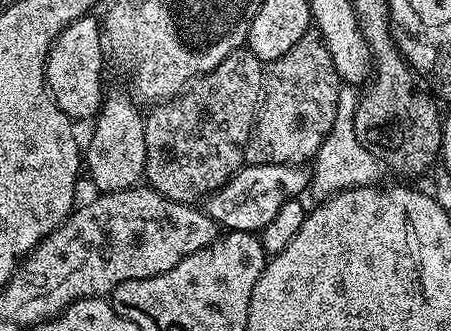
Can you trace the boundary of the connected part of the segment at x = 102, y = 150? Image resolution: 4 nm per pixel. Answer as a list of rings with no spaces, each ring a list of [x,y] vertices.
[[[110,91],[104,99],[103,107],[94,117],[95,129],[91,132],[91,141],[85,144],[85,172],[91,175],[100,193],[133,188],[144,179],[147,171],[143,125],[145,116],[142,111],[139,113],[138,106],[130,91]]]

